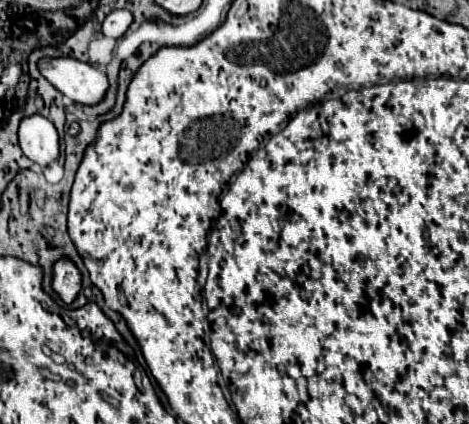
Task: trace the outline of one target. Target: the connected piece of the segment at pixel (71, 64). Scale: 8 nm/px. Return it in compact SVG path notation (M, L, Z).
M44 57L40 59L38 69L46 81L74 103L96 105L108 89L104 71L74 57Z

